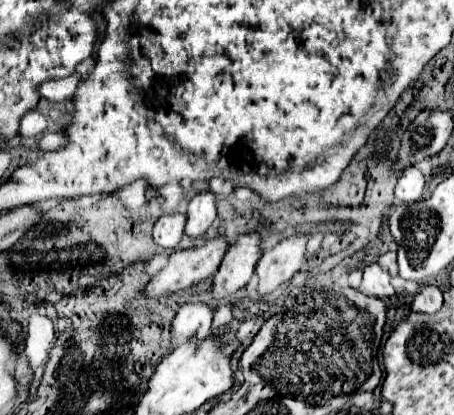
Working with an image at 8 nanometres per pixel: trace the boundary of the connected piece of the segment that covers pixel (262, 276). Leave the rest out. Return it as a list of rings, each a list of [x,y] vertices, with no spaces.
[[[292,236],[280,240],[272,250],[266,250],[258,264],[256,264],[256,276],[258,276],[258,294],[266,296],[274,292],[280,284],[288,282],[300,268],[302,256],[306,250],[304,236]]]

